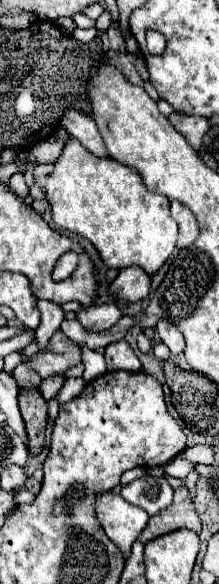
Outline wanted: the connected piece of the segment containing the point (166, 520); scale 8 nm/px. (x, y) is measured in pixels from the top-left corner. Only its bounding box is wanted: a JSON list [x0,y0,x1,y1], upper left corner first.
[137,486,201,544]

